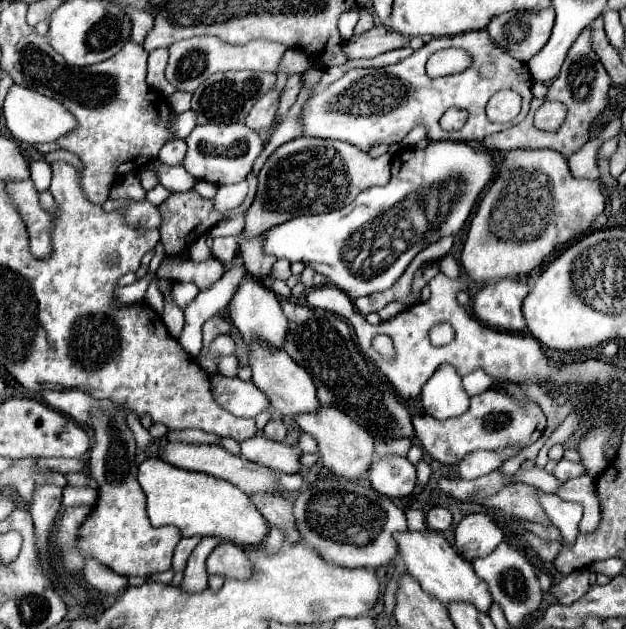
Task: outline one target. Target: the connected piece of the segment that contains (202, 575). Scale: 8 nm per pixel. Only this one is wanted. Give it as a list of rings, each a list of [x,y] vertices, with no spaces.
[[[203,537],[201,543],[193,549],[187,567],[185,567],[185,575],[181,581],[181,587],[185,591],[203,591],[207,587],[207,571],[205,571],[205,559],[207,555],[215,549],[215,545],[219,545],[221,539],[219,537]]]

